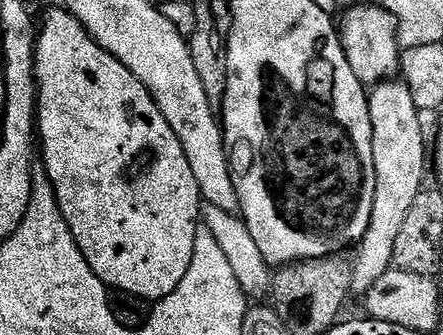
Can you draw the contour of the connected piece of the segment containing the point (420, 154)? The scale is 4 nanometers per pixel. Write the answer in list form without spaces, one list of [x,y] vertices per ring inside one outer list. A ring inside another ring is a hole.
[[[389,78],[376,85],[368,93],[369,113],[373,127],[373,149],[375,150],[375,206],[371,210],[371,222],[367,234],[356,245],[357,257],[352,257],[353,292],[364,294],[383,278],[393,267],[395,242],[399,239],[399,230],[407,219],[407,213],[415,198],[426,187],[425,147],[427,141],[419,126],[418,108],[411,90],[400,79]]]

